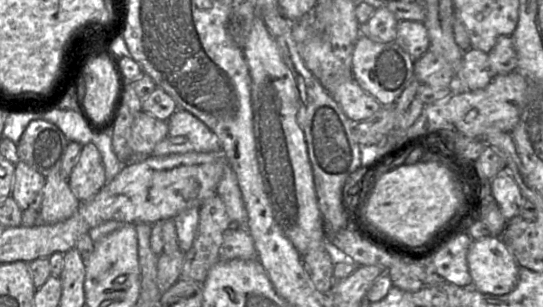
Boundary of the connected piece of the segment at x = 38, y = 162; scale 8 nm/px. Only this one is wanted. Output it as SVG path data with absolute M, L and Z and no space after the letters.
M34 120L17 143L18 157L46 177L51 172L60 172L69 142L53 123Z

